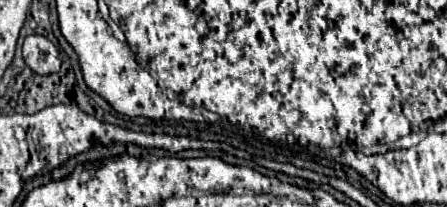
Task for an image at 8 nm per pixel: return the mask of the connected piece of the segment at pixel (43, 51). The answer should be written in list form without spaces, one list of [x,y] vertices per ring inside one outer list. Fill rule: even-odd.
[[[28,35],[24,39],[24,61],[38,75],[50,75],[60,71],[60,53],[58,49],[42,35]]]

